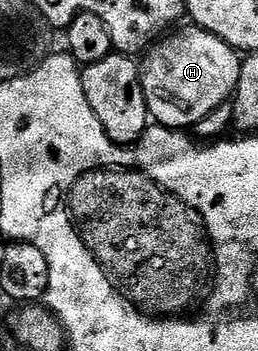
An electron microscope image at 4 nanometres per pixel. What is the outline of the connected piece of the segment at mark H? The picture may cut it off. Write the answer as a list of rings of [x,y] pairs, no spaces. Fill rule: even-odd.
[[[189,29],[163,37],[145,51],[140,62],[142,91],[150,109],[151,119],[159,126],[168,126],[176,131],[186,128],[182,126],[197,127],[198,122],[204,120],[204,116],[208,116],[208,112],[227,105],[238,88],[238,77],[242,67],[239,51],[233,50],[227,42],[220,40],[215,34],[209,34],[207,30]]]

